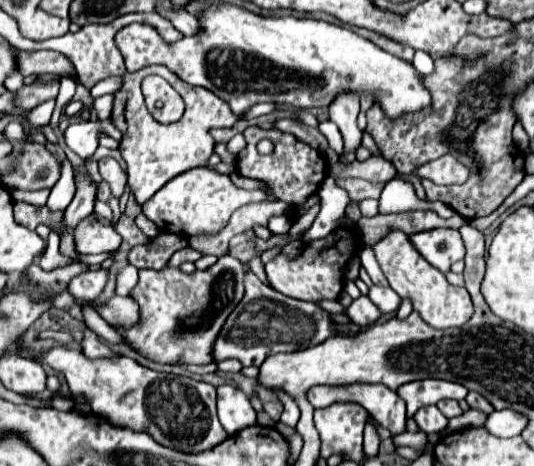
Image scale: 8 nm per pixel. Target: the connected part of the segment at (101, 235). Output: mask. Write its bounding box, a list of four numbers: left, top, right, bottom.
[73,214,121,254]

